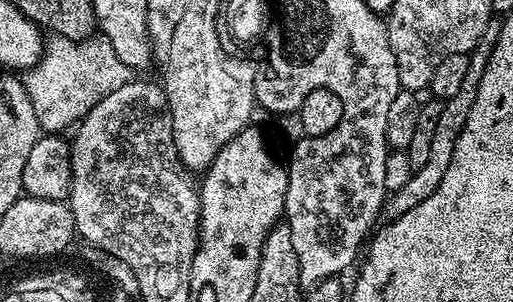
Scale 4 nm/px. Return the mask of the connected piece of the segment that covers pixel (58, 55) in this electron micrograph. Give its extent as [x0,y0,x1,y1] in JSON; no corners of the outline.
[23,34,135,132]

